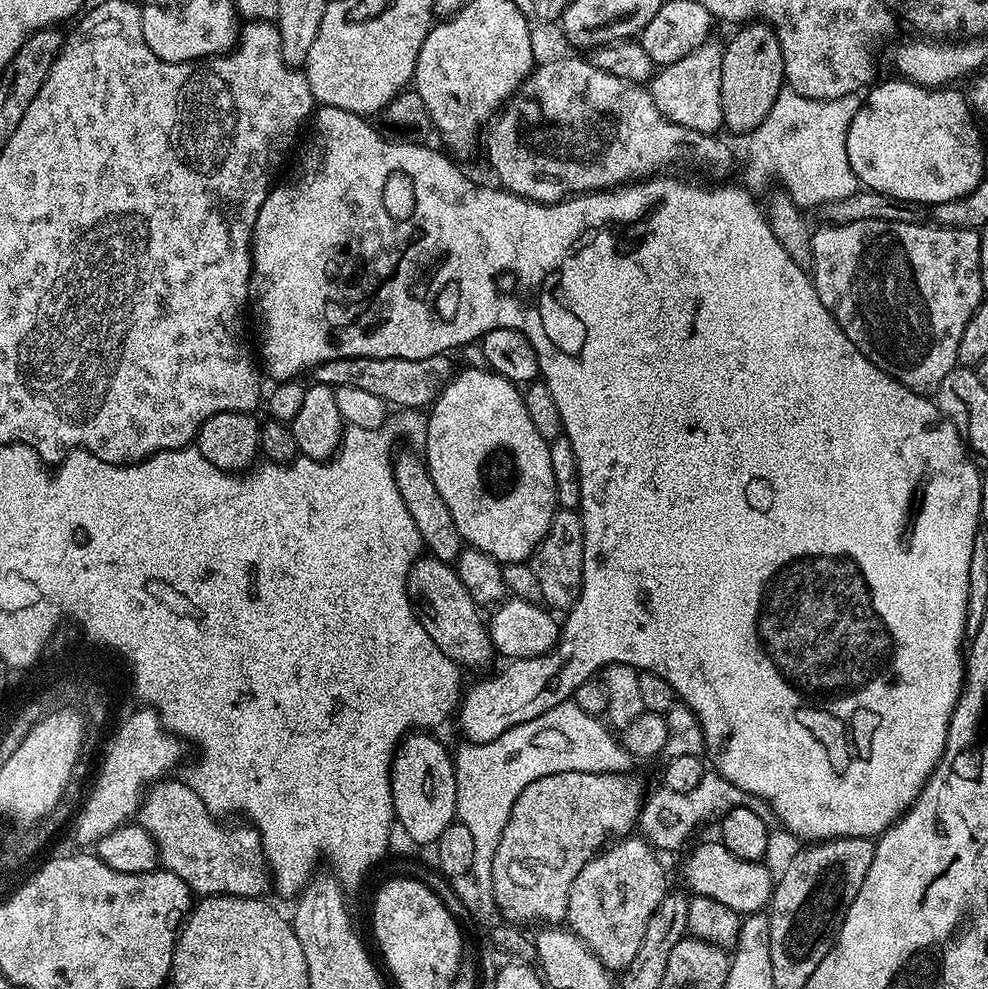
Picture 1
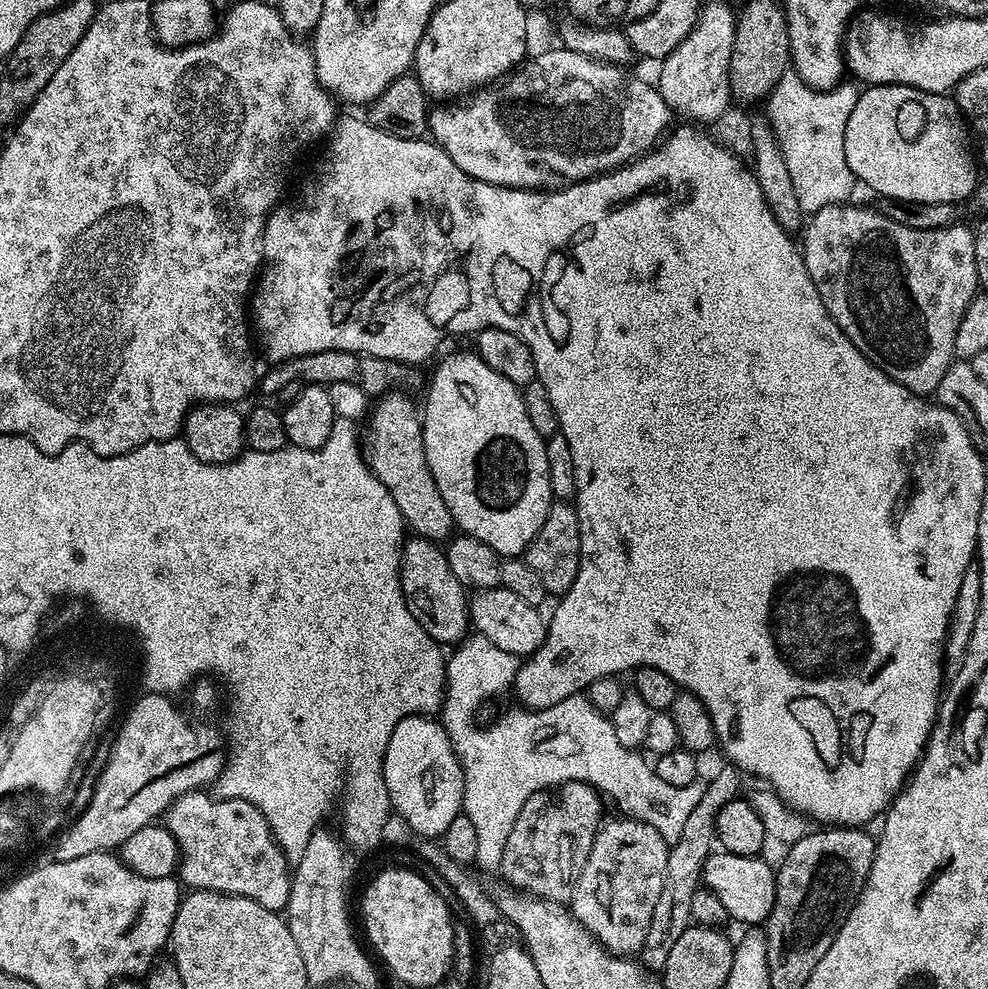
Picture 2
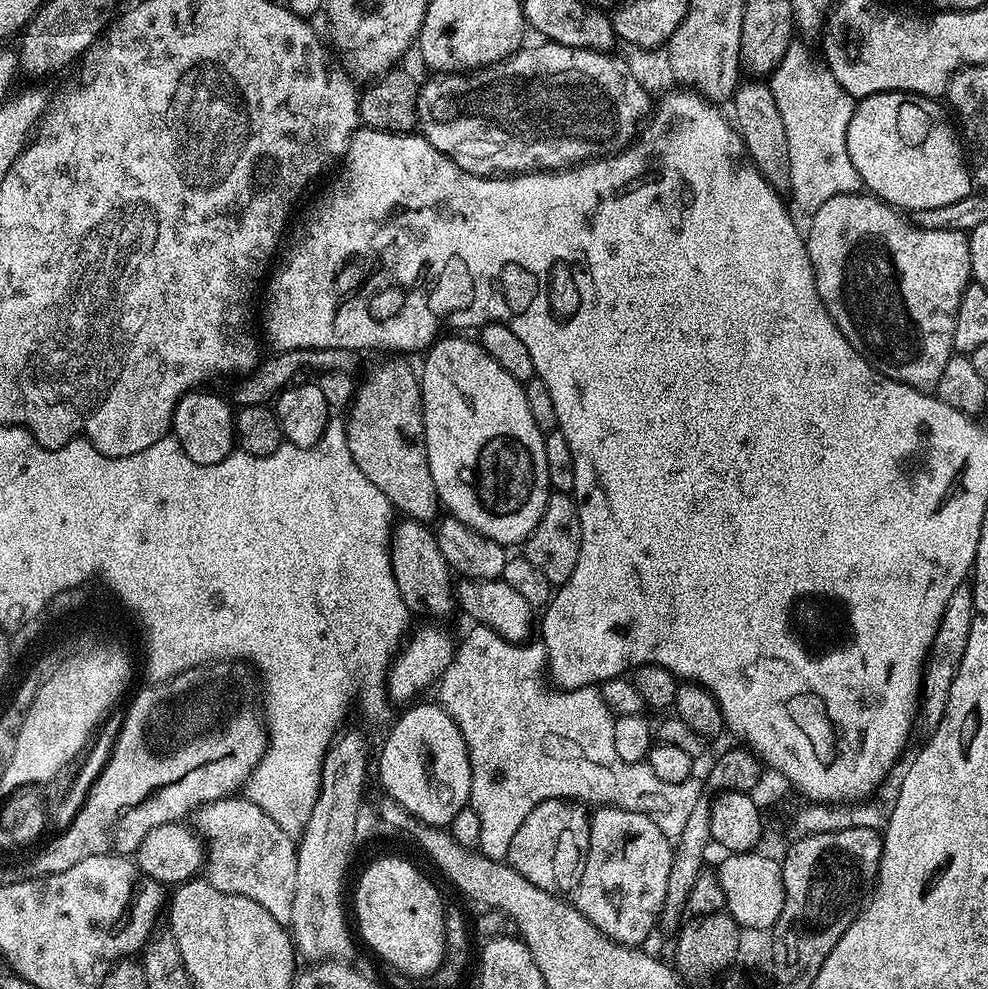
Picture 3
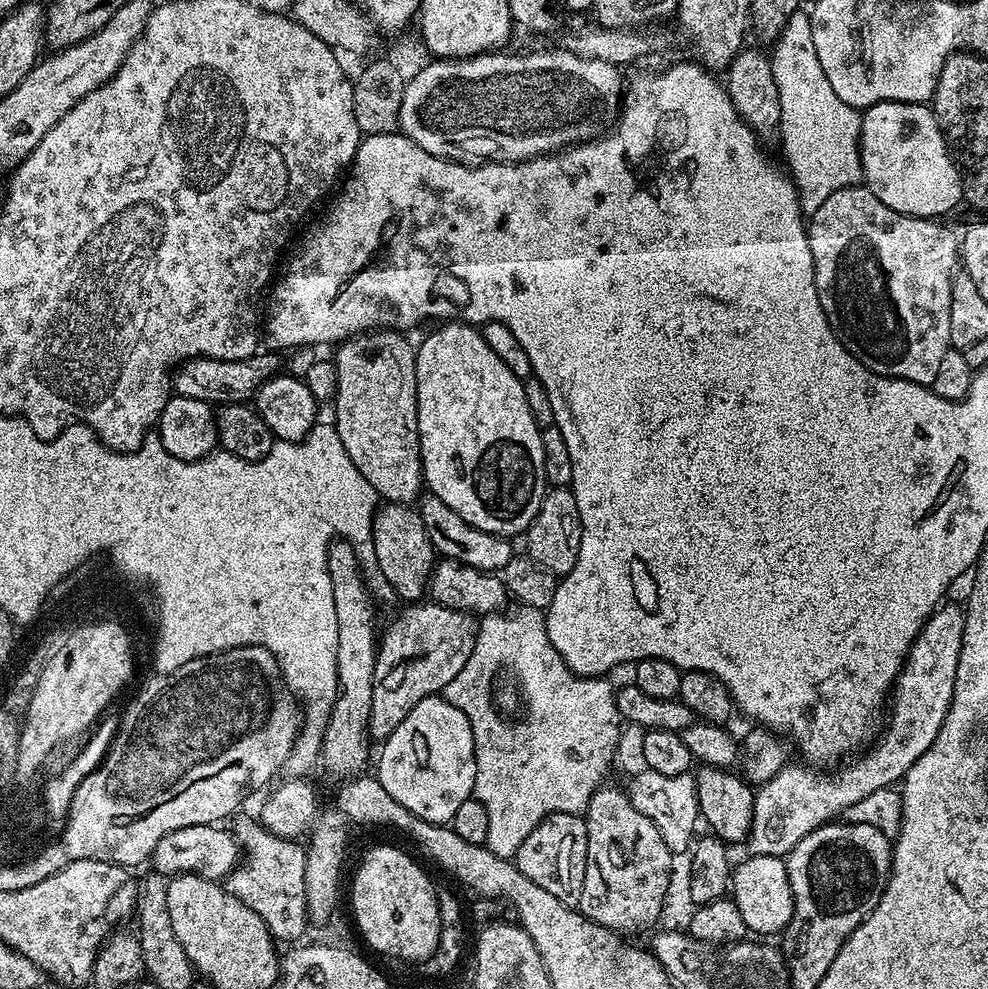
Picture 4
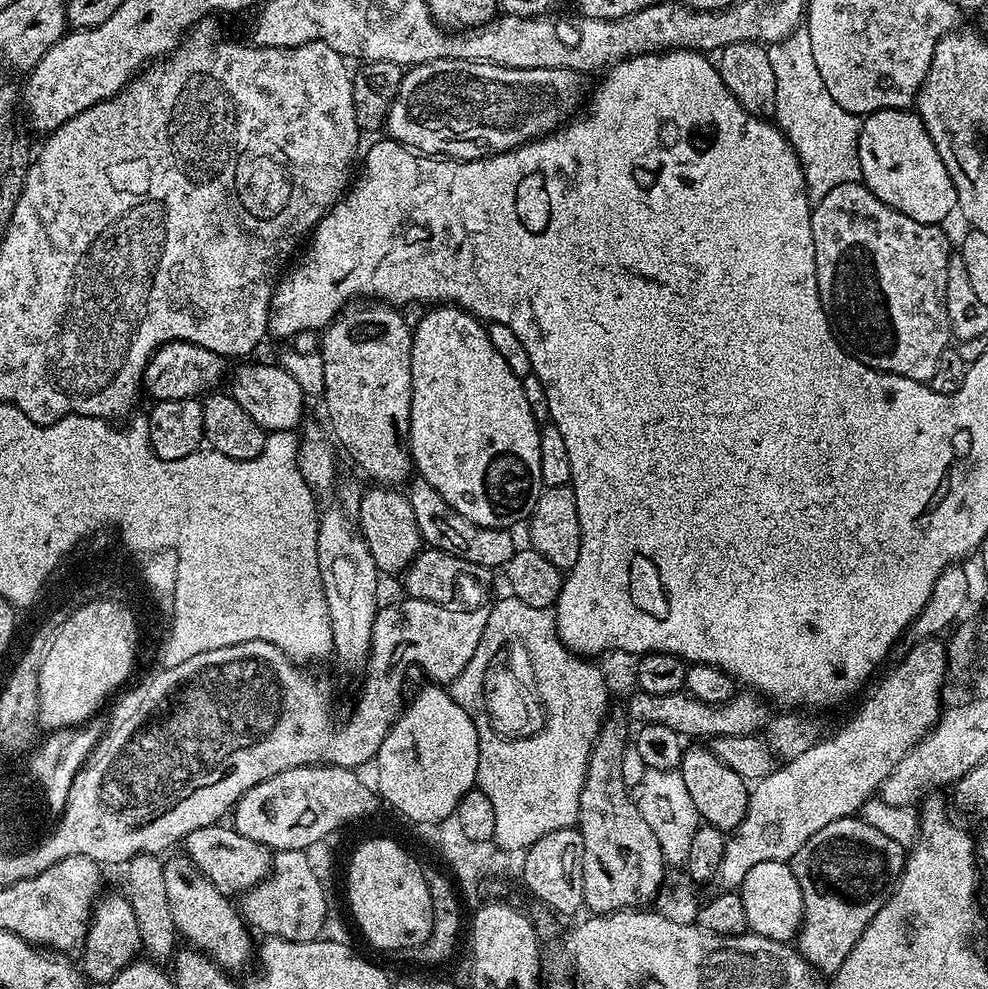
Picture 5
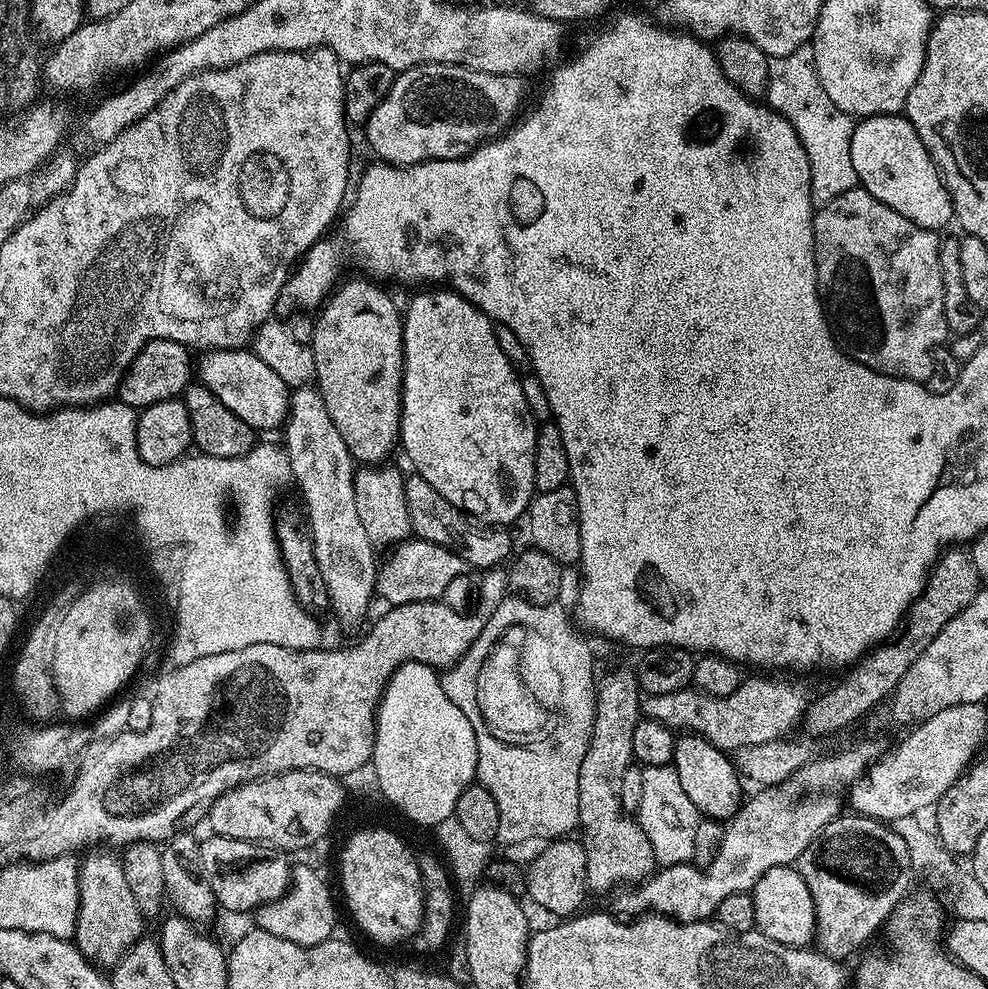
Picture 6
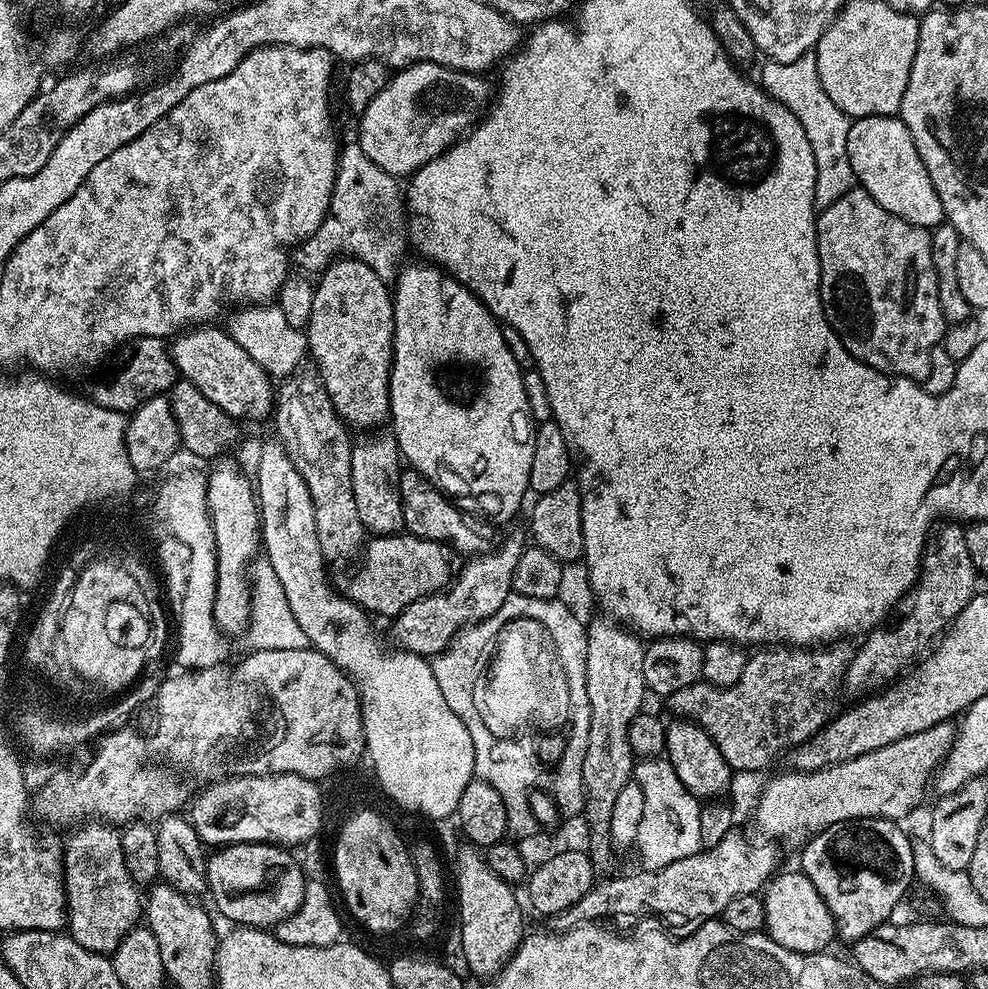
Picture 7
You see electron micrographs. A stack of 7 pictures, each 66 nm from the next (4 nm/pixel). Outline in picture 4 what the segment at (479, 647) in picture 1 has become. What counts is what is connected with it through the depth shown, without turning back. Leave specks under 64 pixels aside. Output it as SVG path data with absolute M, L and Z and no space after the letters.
M385 503L372 523L372 545L376 551L376 565L387 578L393 593L401 596L404 602L423 601L432 578L432 569L438 563L438 553L430 542L430 534L426 534L419 511L406 504Z

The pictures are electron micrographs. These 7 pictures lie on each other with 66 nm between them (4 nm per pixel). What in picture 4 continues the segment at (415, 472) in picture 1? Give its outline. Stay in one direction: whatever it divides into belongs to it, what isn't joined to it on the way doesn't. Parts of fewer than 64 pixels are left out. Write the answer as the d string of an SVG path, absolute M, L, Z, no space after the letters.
M373 330L362 332L359 336L350 336L335 349L334 363L336 365L336 398L334 407L336 407L336 417L334 423L338 430L338 438L342 438L342 446L346 446L346 454L350 454L350 462L358 466L358 474L374 486L377 497L381 501L389 504L415 505L419 501L422 493L425 491L424 467L420 457L420 435L418 434L418 398L416 397L416 348L407 340L405 333L400 330Z

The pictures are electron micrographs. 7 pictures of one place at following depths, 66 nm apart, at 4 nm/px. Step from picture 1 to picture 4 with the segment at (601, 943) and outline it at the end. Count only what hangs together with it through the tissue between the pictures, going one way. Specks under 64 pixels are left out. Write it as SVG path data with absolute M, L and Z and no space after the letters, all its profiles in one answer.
M601 786L590 798L583 813L586 822L586 874L582 882L582 894L578 910L587 920L593 920L603 928L610 928L617 934L636 932L648 928L660 916L664 899L668 896L668 883L672 880L672 860L674 853L662 842L658 826L646 814L632 805L632 797L620 788Z

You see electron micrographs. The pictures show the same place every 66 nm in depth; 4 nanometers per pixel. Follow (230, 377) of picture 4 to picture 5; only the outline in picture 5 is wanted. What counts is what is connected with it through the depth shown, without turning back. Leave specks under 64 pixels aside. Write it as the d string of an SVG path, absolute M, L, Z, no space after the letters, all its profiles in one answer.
M172 340L161 344L160 349L148 359L144 367L142 388L145 393L157 400L195 400L205 394L219 389L229 375L229 361L225 357L214 354L214 350L206 350L206 346L191 344L185 340Z

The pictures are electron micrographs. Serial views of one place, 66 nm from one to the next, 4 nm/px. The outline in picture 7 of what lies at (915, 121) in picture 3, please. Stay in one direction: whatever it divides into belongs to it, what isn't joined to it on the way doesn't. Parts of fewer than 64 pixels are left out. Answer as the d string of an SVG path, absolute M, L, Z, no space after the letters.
M899 115L853 119L846 150L856 175L855 183L865 188L882 210L929 230L945 223L942 198L938 198L938 190L934 190L926 166L922 158L918 158L918 146L914 146L914 138L910 138L910 130Z

